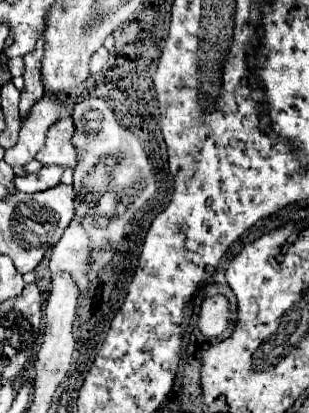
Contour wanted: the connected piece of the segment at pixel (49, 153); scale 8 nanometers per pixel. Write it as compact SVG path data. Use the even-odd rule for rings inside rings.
M71 116L59 118L59 122L55 122L47 130L45 146L43 146L43 150L39 150L35 160L39 160L41 164L59 164L59 166L75 168L77 154L75 154L75 148L71 144L73 130L75 128L73 128Z

